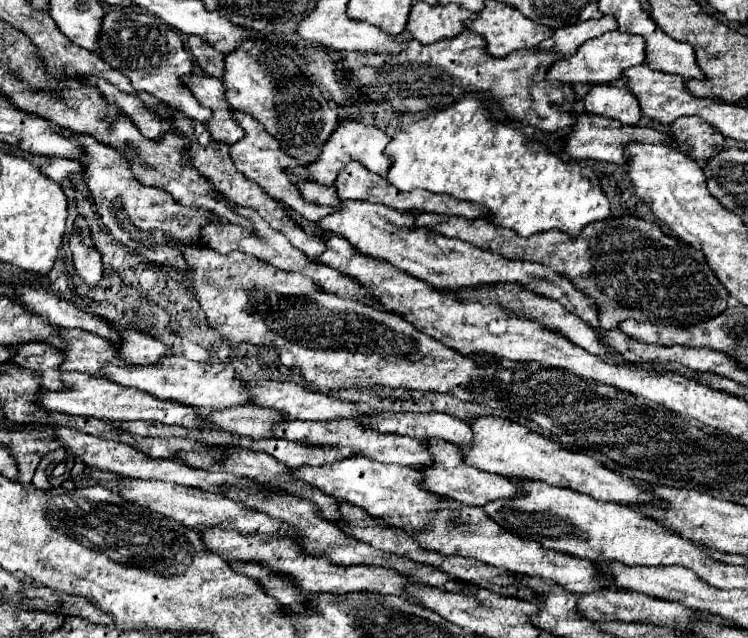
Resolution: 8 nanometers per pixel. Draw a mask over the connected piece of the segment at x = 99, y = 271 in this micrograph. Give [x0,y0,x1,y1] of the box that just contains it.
[69,229,103,285]

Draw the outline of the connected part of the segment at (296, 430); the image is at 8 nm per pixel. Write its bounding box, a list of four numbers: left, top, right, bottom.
[271,419,431,467]

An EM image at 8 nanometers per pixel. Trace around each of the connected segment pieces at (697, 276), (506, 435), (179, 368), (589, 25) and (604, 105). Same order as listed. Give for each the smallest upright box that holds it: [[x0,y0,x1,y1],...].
[[411,213,729,329],[461,415,655,505],[99,355,247,407],[539,17,617,57],[583,85,641,125]]

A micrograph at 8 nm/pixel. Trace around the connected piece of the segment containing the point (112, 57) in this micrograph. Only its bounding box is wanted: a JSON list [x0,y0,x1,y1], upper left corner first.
[99,7,211,135]

